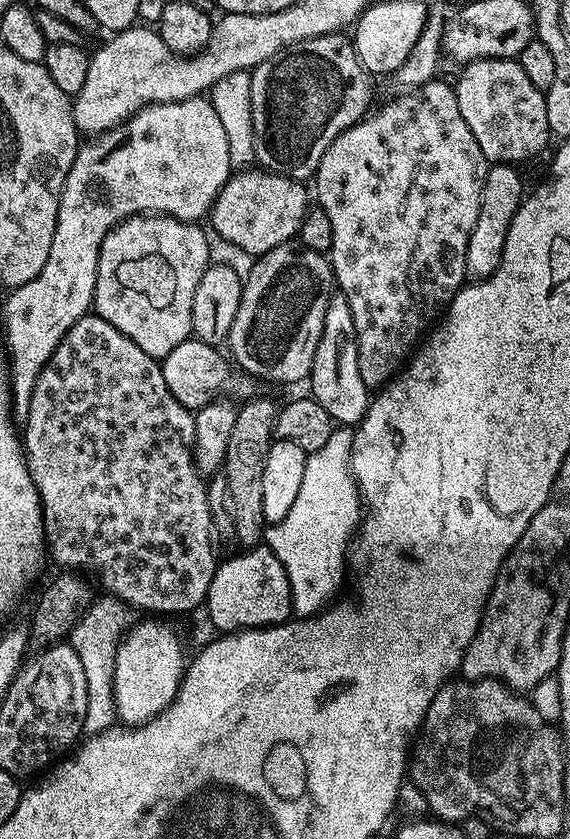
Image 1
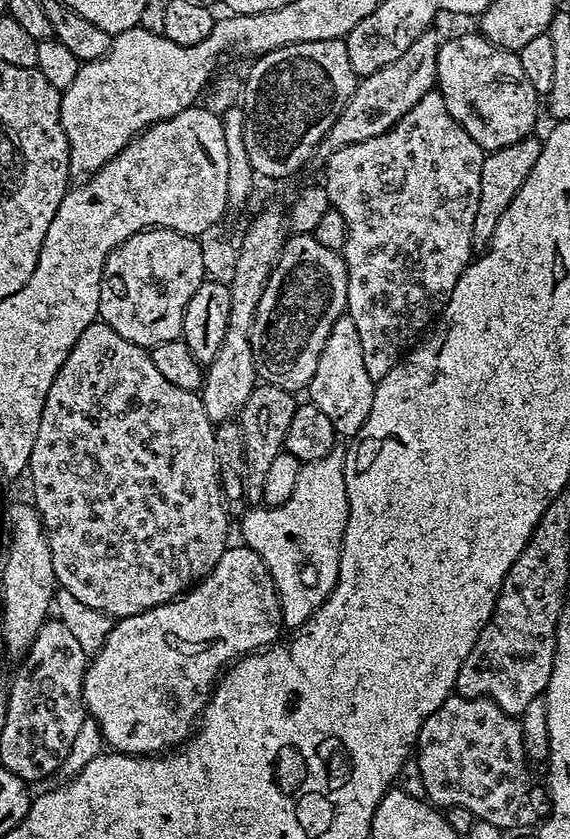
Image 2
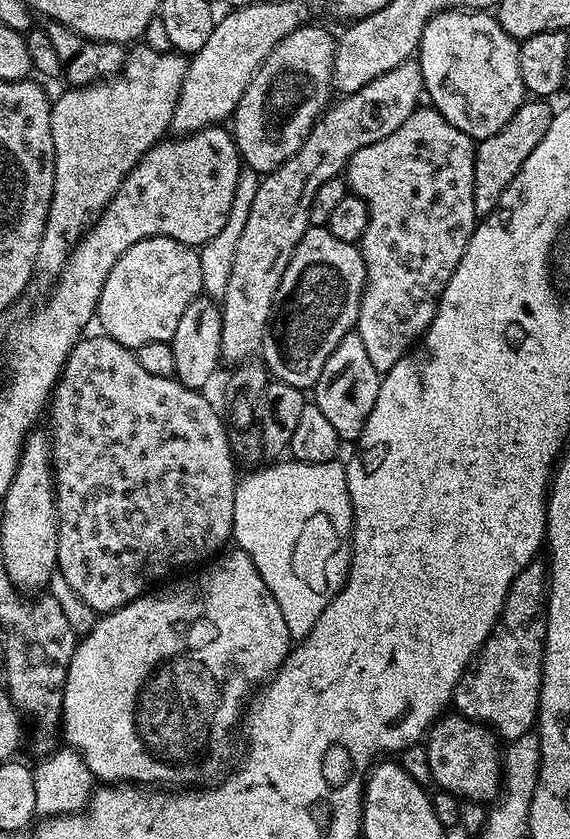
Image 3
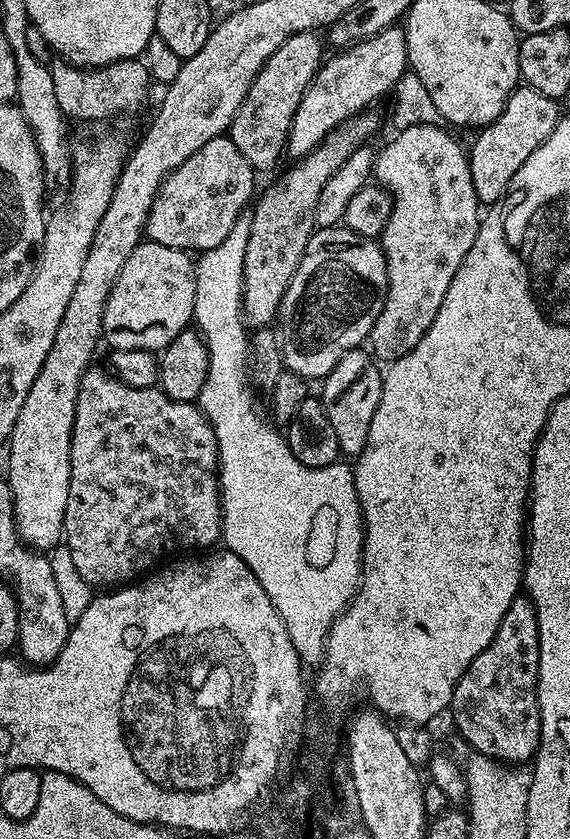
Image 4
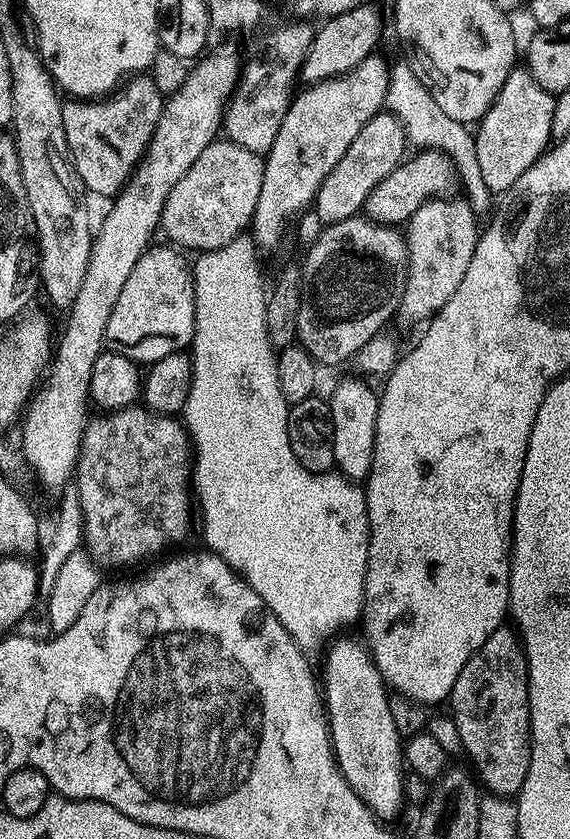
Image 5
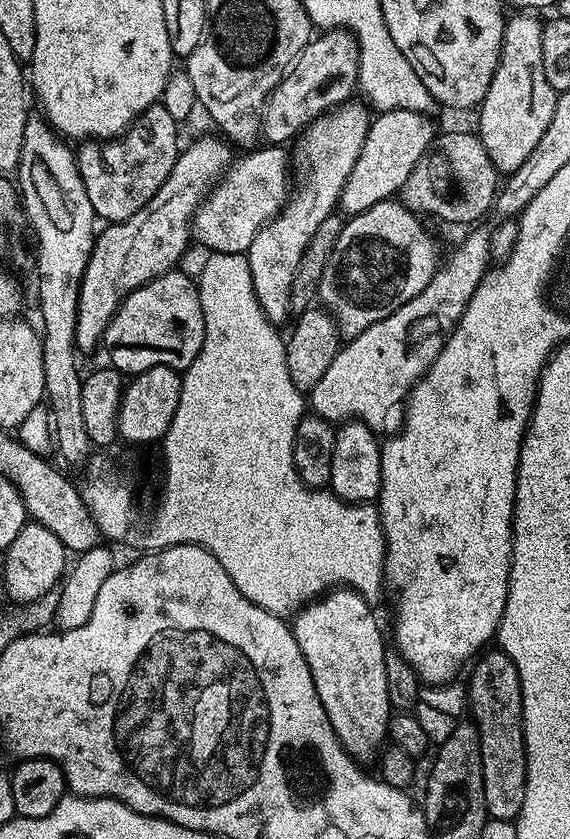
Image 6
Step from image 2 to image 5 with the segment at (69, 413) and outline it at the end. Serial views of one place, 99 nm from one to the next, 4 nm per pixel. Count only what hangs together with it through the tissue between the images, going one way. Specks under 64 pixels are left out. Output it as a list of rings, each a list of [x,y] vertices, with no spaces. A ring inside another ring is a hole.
[[[133,406],[100,414],[97,420],[96,417],[89,419],[80,444],[74,485],[84,511],[83,543],[97,564],[105,569],[124,568],[127,564],[143,565],[159,557],[163,548],[187,538],[188,527],[194,524],[194,500],[190,495],[193,459],[194,449],[188,439],[188,430],[175,415],[157,415],[147,407]]]

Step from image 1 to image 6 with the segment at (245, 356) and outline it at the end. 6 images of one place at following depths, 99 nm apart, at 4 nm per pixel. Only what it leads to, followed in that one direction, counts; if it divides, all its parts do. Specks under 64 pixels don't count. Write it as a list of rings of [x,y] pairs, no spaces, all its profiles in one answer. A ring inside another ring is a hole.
[[[396,198],[378,202],[370,210],[345,219],[330,262],[326,262],[318,293],[319,303],[336,321],[341,337],[357,336],[366,326],[382,322],[431,282],[438,270],[436,244],[423,222]]]

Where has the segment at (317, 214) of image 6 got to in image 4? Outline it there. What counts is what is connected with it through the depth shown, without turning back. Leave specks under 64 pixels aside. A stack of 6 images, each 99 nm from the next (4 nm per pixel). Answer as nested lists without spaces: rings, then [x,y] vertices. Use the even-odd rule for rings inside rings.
[[[400,26],[382,30],[332,55],[321,63],[302,102],[298,104],[288,135],[286,152],[289,157],[292,155],[292,158],[299,158],[310,154],[310,150],[318,147],[338,125],[345,124],[359,112],[371,109],[375,105],[372,103],[384,95],[385,99],[404,77],[404,73],[409,71],[408,47],[404,28]]]

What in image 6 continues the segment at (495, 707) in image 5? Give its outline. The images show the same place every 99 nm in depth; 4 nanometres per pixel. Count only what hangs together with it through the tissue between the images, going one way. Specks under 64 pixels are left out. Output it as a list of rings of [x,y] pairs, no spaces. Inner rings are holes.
[[[507,651],[487,652],[471,665],[472,677],[466,681],[466,704],[470,712],[472,708],[470,716],[480,735],[488,815],[494,820],[515,821],[522,810],[522,802],[528,800],[526,721],[522,710],[520,672]]]

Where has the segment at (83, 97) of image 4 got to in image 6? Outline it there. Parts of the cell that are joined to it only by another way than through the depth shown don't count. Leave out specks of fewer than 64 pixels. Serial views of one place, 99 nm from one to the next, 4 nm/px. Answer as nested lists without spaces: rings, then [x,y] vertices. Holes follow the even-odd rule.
[[[157,102],[141,112],[127,132],[103,142],[84,142],[75,149],[76,165],[82,174],[82,186],[86,186],[90,206],[101,221],[122,224],[134,214],[138,214],[138,210],[142,210],[142,206],[146,206],[146,202],[150,202],[150,198],[158,194],[162,182],[170,178],[170,170],[174,170],[174,162],[182,151],[180,132],[176,128],[179,128],[178,121],[172,117],[170,110],[166,110],[164,104]]]

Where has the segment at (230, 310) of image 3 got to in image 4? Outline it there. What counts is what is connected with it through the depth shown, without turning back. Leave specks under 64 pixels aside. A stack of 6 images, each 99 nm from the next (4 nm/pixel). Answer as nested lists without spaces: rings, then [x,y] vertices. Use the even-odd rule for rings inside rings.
[[[365,110],[357,116],[340,124],[310,154],[299,157],[296,164],[284,176],[284,181],[277,188],[268,188],[255,201],[250,222],[250,238],[246,241],[246,266],[244,267],[244,319],[249,329],[269,327],[277,319],[280,303],[302,262],[302,254],[306,254],[306,246],[312,233],[316,231],[316,211],[318,210],[318,194],[322,194],[322,186],[342,170],[346,158],[354,154],[354,150],[365,147],[368,139],[380,128],[380,116],[376,110]]]

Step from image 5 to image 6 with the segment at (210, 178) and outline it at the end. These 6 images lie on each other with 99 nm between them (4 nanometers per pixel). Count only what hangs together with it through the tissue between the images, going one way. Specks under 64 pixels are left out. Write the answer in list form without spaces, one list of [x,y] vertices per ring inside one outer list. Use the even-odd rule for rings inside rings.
[[[280,146],[248,150],[244,157],[233,159],[215,188],[205,196],[192,222],[195,243],[213,252],[247,253],[254,234],[262,230],[288,203],[290,195],[290,156]]]

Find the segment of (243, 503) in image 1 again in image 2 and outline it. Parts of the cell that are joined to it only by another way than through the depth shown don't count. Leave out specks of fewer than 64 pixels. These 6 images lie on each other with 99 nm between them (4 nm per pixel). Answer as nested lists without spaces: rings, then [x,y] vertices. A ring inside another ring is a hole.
[[[263,382],[257,383],[256,389],[246,398],[244,409],[240,411],[238,423],[242,430],[242,442],[246,450],[246,466],[248,467],[248,495],[252,502],[259,501],[263,494],[263,482],[274,458],[284,451],[286,430],[290,430],[290,418],[294,418],[297,397],[291,392],[282,390],[282,386],[274,386]]]

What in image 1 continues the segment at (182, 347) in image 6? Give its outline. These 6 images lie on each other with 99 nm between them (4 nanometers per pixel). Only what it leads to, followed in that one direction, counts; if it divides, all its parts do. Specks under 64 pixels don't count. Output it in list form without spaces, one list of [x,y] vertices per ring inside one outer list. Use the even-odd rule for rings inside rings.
[[[130,216],[108,231],[100,247],[96,289],[92,299],[95,315],[110,322],[110,326],[114,326],[122,334],[126,334],[126,338],[133,340],[157,362],[163,360],[166,354],[170,354],[170,350],[174,350],[178,342],[192,336],[194,290],[198,290],[198,278],[202,278],[210,263],[208,232],[200,227],[199,223],[179,220],[173,216]]]

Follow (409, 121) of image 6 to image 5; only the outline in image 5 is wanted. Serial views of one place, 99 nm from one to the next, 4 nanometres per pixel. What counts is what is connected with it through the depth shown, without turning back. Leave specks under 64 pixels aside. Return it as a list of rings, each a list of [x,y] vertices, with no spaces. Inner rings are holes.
[[[382,110],[362,130],[358,130],[358,138],[350,142],[346,154],[338,161],[338,166],[330,170],[322,182],[314,201],[314,213],[321,220],[321,225],[337,224],[349,220],[363,209],[366,198],[386,174],[390,174],[405,159],[406,141],[404,127],[396,121],[396,117],[387,110]]]

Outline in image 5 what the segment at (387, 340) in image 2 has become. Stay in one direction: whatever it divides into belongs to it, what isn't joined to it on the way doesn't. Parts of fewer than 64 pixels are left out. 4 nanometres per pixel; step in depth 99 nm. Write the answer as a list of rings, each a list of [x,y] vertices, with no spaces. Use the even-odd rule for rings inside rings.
[[[437,198],[427,200],[410,217],[406,225],[408,241],[408,281],[402,294],[398,320],[404,324],[420,324],[432,319],[454,298],[454,290],[466,275],[466,266],[474,258],[478,239],[478,218],[467,199]]]

